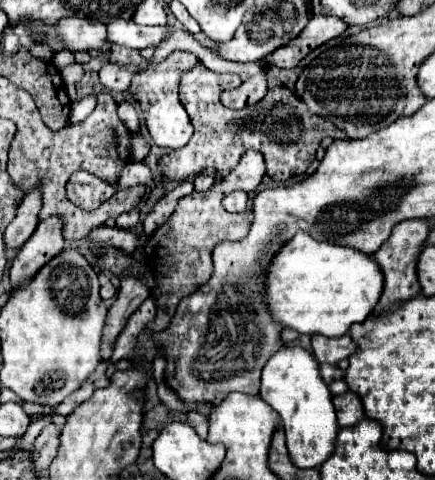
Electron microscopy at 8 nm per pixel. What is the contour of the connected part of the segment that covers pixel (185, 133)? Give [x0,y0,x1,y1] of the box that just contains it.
[110,45,200,149]

